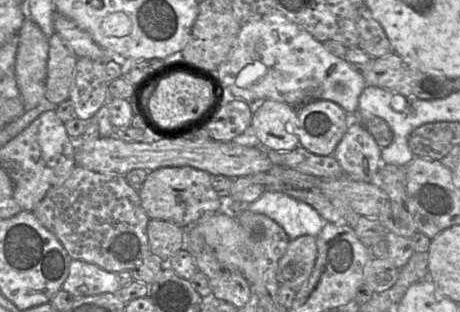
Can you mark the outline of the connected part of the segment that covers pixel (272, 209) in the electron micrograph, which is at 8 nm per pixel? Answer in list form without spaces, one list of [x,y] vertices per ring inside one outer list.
[[[265,190],[254,202],[239,202],[230,195],[220,198],[222,210],[219,212],[238,214],[251,211],[266,215],[285,230],[290,240],[303,235],[317,237],[326,223],[315,208],[285,192]]]

